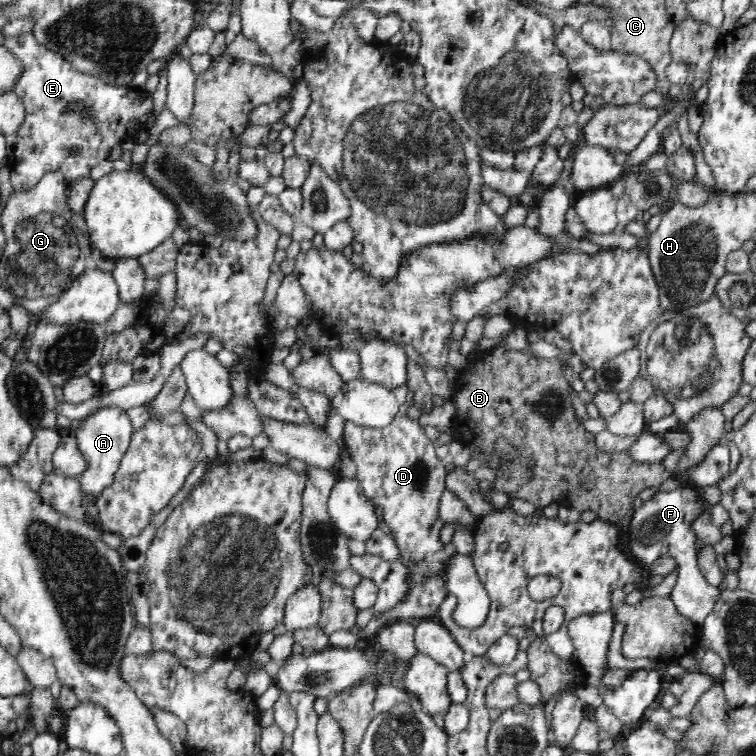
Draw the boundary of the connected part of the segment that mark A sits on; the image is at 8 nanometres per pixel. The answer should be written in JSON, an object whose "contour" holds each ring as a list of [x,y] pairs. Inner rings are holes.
{"contour":[[[107,406],[89,414],[75,432],[78,449],[84,457],[84,462],[88,463],[88,468],[82,472],[82,477],[78,478],[79,486],[88,503],[94,502],[98,496],[102,496],[102,492],[112,486],[115,472],[129,447],[134,430],[124,409]]]}

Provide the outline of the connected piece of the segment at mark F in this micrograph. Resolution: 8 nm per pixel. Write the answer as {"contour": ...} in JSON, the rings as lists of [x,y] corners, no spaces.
{"contour":[[[678,487],[672,492],[658,492],[651,500],[644,501],[643,506],[635,510],[630,522],[630,550],[634,558],[642,562],[642,566],[650,566],[656,560],[668,557],[678,563],[678,578],[671,591],[671,599],[680,615],[699,626],[712,612],[722,590],[709,584],[701,573],[697,557],[699,540],[691,528],[707,506],[706,501],[694,490]]]}

